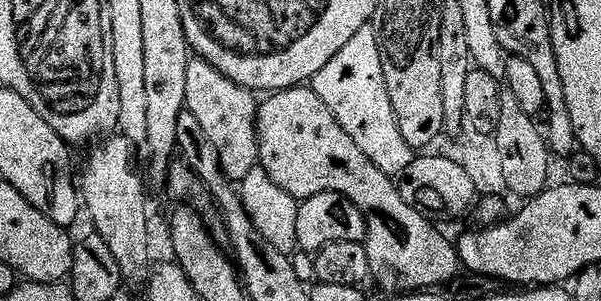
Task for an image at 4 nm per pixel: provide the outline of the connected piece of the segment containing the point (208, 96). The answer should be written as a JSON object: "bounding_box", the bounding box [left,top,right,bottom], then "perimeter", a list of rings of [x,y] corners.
{"bounding_box":[185,57,259,184],"perimeter":[[[192,57],[189,64],[189,76],[185,80],[185,109],[197,116],[201,128],[213,140],[217,156],[221,156],[221,168],[225,176],[238,184],[253,168],[259,165],[259,108],[256,95],[241,84],[226,78],[205,58]]]}

